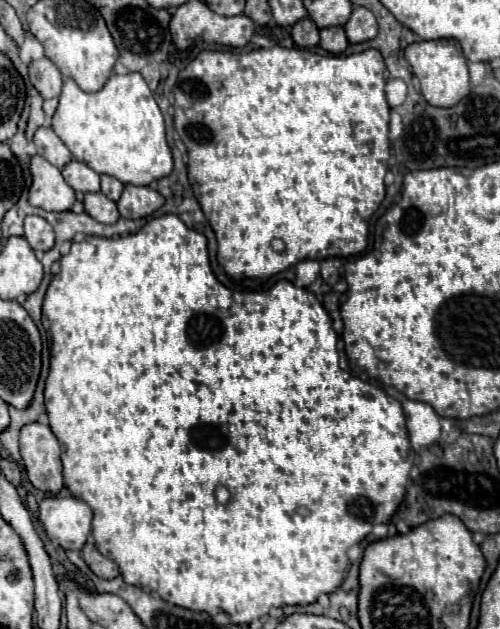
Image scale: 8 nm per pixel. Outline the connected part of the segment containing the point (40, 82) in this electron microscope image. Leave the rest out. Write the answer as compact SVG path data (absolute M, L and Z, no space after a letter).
M40 58L40 60L30 62L28 74L30 74L30 80L36 86L36 90L42 94L42 98L60 96L62 74L48 58Z

